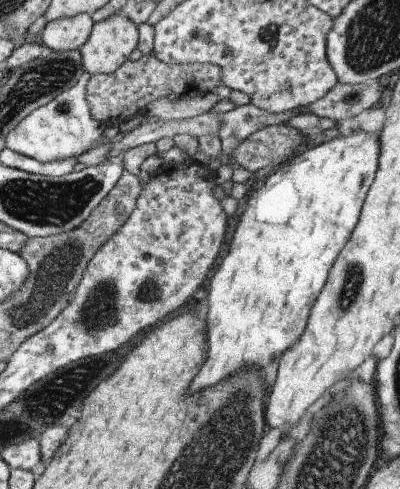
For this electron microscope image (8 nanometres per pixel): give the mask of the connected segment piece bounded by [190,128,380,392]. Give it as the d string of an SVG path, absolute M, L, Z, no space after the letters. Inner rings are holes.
M356 128L350 136L338 136L334 140L328 140L328 142L322 142L316 148L309 148L294 155L294 158L282 166L278 166L276 172L272 172L268 178L262 182L260 188L256 188L248 202L246 202L246 208L238 220L238 226L234 230L234 236L232 236L232 242L230 242L230 248L228 248L228 254L224 256L224 260L220 262L218 270L214 272L212 280L210 282L210 294L208 294L208 360L204 362L200 374L194 378L194 384L192 384L192 392L198 392L202 388L208 388L216 382L220 382L222 378L230 376L232 372L240 370L240 366L260 366L264 369L269 363L271 358L281 358L292 350L290 346L296 346L294 342L304 334L304 326L306 326L306 320L310 318L310 308L314 304L314 300L318 298L324 282L326 282L326 276L334 264L334 258L340 254L340 250L344 248L344 244L348 242L356 222L358 222L358 216L360 216L360 208L364 204L364 198L368 194L368 188L374 180L374 172L376 172L376 166L378 166L378 154L380 154L380 136L378 134L370 134L366 130L360 130Z

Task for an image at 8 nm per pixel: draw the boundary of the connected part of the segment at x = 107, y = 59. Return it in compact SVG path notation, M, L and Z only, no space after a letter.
M120 10L94 23L90 38L80 48L84 72L110 74L120 68L138 46L139 26Z

